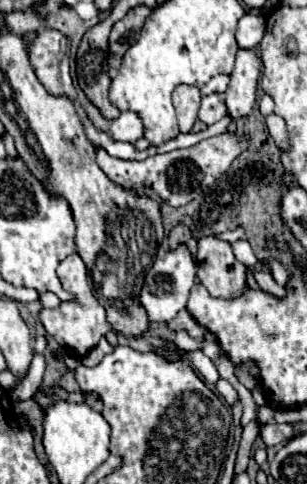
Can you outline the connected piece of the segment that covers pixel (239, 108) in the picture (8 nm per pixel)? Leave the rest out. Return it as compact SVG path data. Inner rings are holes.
M239 50L235 58L235 68L229 74L231 82L225 92L225 104L233 118L247 116L255 104L255 90L259 80L261 60L253 50Z

